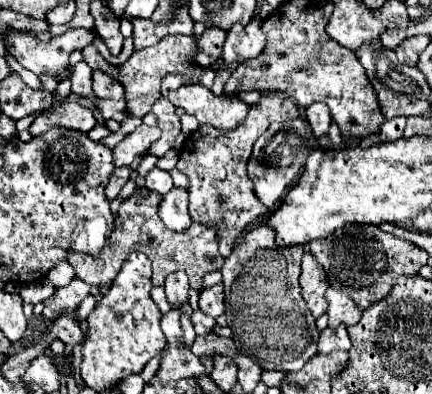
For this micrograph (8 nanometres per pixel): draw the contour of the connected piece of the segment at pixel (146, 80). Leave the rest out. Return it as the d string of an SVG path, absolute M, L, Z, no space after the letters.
M168 35L160 43L156 43L152 47L146 47L142 51L136 51L134 55L130 55L128 61L124 61L120 65L110 65L92 45L82 49L82 55L84 55L84 61L92 69L104 71L104 73L108 73L110 77L118 79L124 85L128 109L130 109L132 115L138 115L138 117L144 117L152 109L152 105L160 99L160 83L162 83L162 79L166 75L180 73L184 77L184 81L194 81L204 71L196 63L196 55L198 55L196 41L194 41L194 37L188 37L188 35Z

